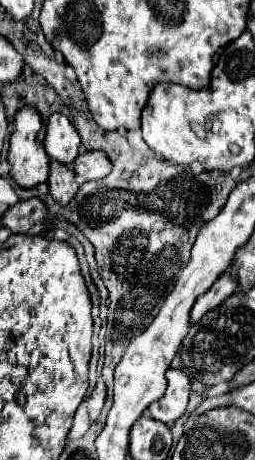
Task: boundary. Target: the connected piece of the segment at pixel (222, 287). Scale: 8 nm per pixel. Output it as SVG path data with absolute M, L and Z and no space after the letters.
M229 271L217 279L217 283L205 293L201 295L201 299L197 299L197 303L193 305L191 309L191 325L195 325L205 313L209 313L211 309L215 309L217 305L221 305L229 295L235 293L235 287L233 287L233 277L229 275Z

